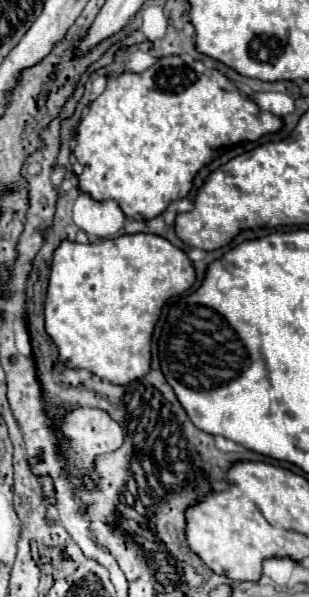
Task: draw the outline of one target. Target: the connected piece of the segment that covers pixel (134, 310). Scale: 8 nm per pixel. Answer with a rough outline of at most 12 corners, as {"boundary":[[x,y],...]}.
{"boundary":[[134,233],[62,241],[46,333],[66,367],[126,385],[196,273]]}

